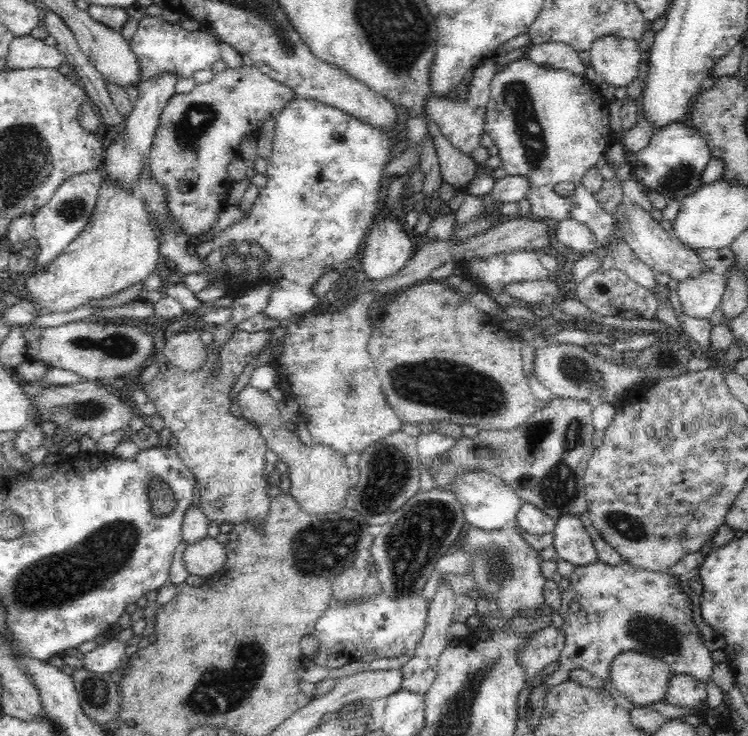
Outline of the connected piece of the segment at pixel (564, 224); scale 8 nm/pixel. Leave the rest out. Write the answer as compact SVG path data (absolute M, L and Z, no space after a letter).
M572 219L558 221L554 225L554 236L564 246L572 248L578 256L589 254L599 248L596 237L588 225Z

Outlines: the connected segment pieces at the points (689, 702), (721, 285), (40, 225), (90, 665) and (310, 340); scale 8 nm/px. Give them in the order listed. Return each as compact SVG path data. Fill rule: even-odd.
M674 675L667 686L665 702L672 706L696 708L706 701L706 684L698 682L692 675Z
M706 270L700 276L688 276L679 282L677 293L683 313L692 318L709 320L710 314L718 310L726 290L725 273Z
M88 170L88 172L80 172L70 176L68 180L64 180L52 198L48 200L48 204L44 204L36 214L33 215L33 225L35 228L33 238L39 243L37 262L40 270L50 266L49 264L55 258L62 254L62 251L86 228L91 214L96 208L96 200L98 192L102 184L102 176L98 170Z
M115 638L105 645L98 645L84 655L81 667L98 674L112 673L116 668L125 665L126 646L126 642L117 641Z
M363 292L356 300L334 313L307 315L300 322L285 323L283 353L273 357L270 363L276 371L277 386L284 398L294 400L302 412L301 421L305 422L314 446L333 448L338 454L360 454L368 445L400 430L403 422L396 416L394 409L387 403L381 389L380 379L368 352L367 346L372 334L373 322L368 316L368 306L376 298L376 292Z

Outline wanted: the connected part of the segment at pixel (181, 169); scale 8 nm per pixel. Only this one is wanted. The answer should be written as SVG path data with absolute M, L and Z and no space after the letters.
M254 66L228 67L224 72L217 73L211 81L196 83L191 92L172 95L159 116L159 126L147 157L147 168L151 177L165 190L169 216L174 218L188 238L206 234L215 226L220 212L226 207L228 190L234 183L228 178L228 164L242 158L240 143L243 138L255 139L268 116L273 114L275 118L296 97L298 94L291 88L266 77Z

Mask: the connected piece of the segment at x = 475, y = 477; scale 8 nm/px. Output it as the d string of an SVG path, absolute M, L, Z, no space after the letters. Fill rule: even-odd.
M463 471L457 475L457 480L451 484L450 489L464 508L465 520L480 530L497 530L496 528L504 528L506 524L516 522L523 504L509 485L484 472Z

